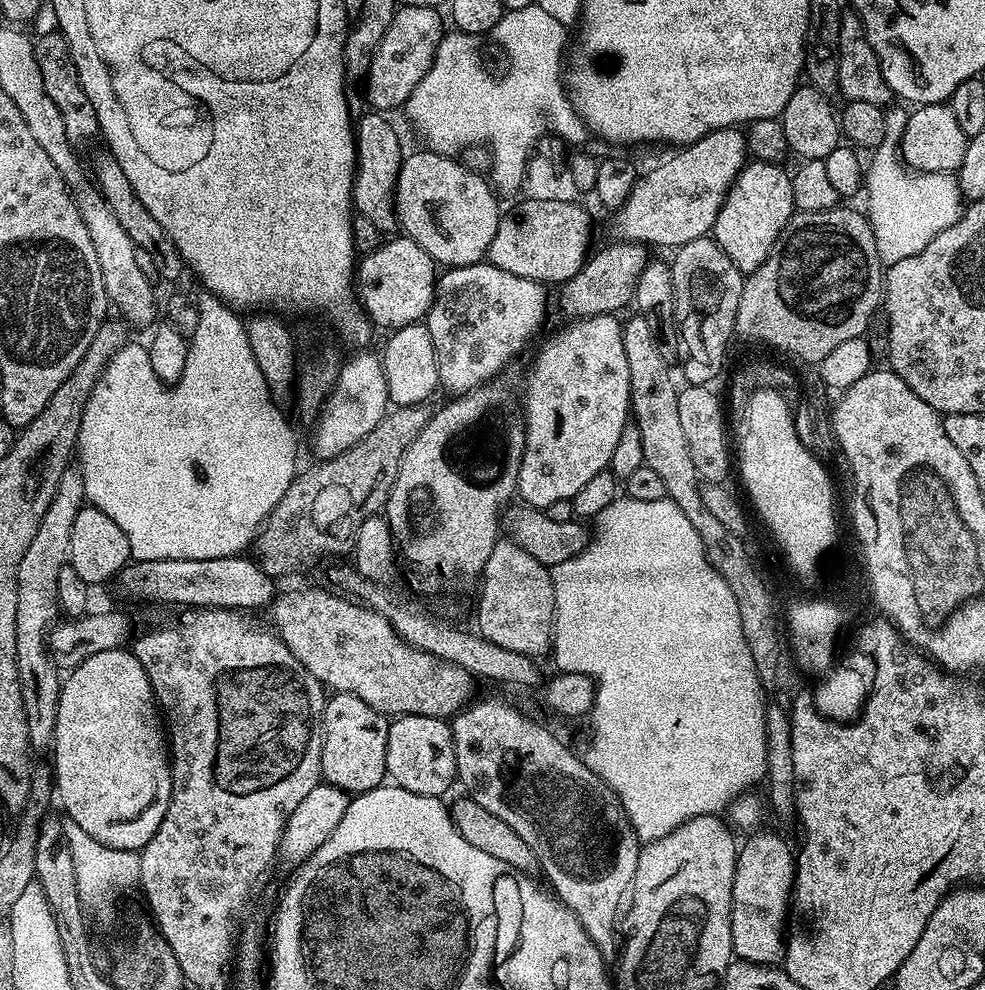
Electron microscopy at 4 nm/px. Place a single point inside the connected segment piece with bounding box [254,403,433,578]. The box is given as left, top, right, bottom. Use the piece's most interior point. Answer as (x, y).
(319, 516)

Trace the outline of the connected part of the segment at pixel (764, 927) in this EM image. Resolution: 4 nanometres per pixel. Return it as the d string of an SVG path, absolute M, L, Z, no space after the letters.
M757 831L748 841L741 843L736 857L736 869L734 870L734 886L732 887L732 913L730 914L730 930L732 931L732 950L739 959L745 960L748 964L763 964L765 966L776 966L784 959L784 941L786 939L786 921L790 911L792 898L792 883L796 877L796 863L794 861L793 849L788 849L788 844L780 836L772 832Z

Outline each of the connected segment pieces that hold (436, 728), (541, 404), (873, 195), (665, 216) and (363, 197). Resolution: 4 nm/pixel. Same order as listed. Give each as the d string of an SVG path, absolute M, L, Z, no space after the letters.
M433 716L395 717L388 725L386 766L387 779L395 787L423 796L443 797L443 792L458 780L451 723Z
M615 315L590 316L569 324L572 325L558 333L537 358L532 381L528 384L528 397L525 395L522 400L526 446L518 496L527 507L541 510L548 509L554 502L571 500L594 474L605 471L611 465L622 430L630 422L630 369L623 349L621 321Z
M889 107L884 113L886 118L886 138L871 153L872 161L866 164L866 196L868 192L868 208L866 215L872 225L872 233L876 240L904 240L904 258L910 258L926 246L942 230L954 226L962 214L962 197L960 195L960 181L950 172L913 172L900 159L900 139L908 121L909 109Z
M739 127L719 128L673 152L676 153L669 160L637 179L630 198L615 213L616 232L620 235L617 237L634 244L657 244L675 250L715 229L724 199L746 163L745 133Z
M375 110L365 111L365 116L355 121L356 137L356 178L352 181L352 203L359 215L370 218L374 226L385 234L397 231L396 183L400 173L400 164L406 155L400 149L400 136L387 115Z

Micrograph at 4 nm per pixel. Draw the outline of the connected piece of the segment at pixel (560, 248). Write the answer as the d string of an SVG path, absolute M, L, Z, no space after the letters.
M521 200L513 212L505 211L501 215L498 234L494 234L494 242L490 242L487 263L498 266L498 270L506 270L506 274L518 274L518 278L536 280L545 286L562 285L584 268L584 261L590 255L588 243L592 240L592 220L580 202Z

